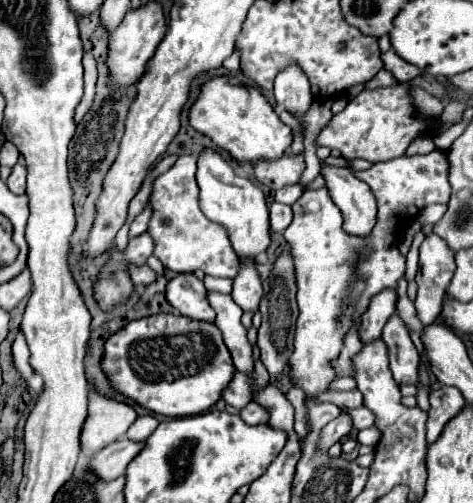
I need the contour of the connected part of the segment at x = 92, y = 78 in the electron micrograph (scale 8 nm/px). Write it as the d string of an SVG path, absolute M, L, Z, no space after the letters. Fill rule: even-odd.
M84 54L84 98L76 110L76 122L80 122L84 114L90 110L94 100L94 86L96 86L96 62L90 54Z

